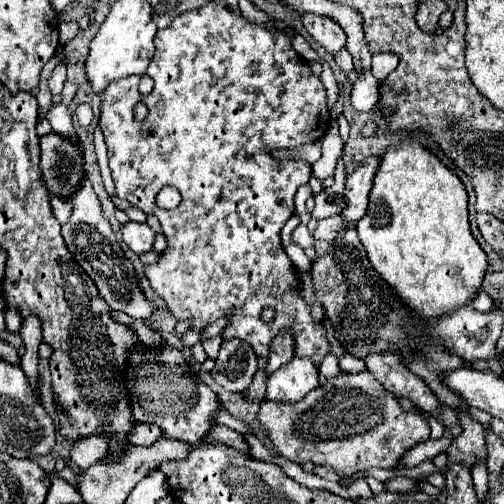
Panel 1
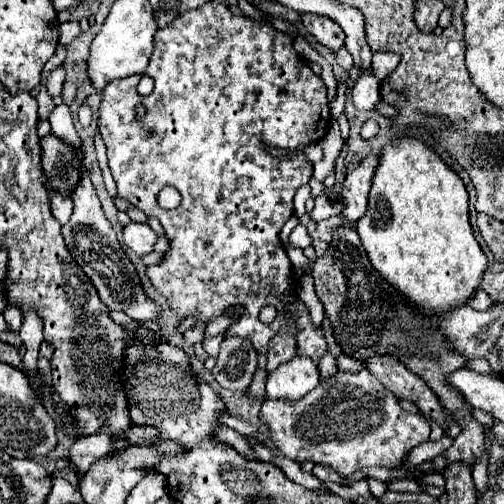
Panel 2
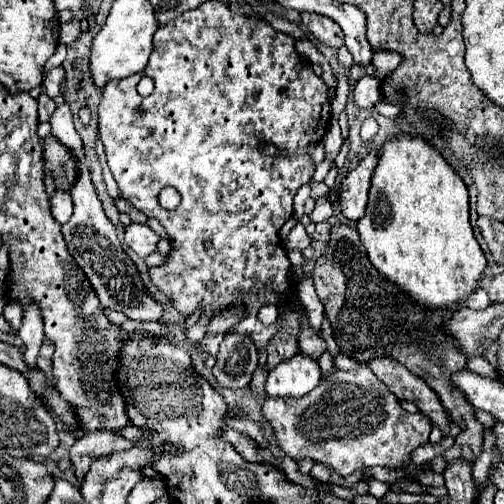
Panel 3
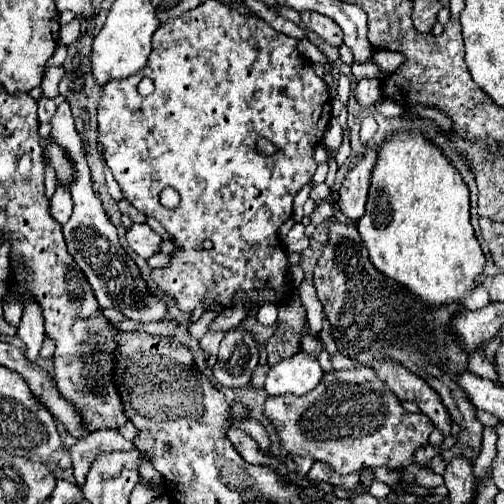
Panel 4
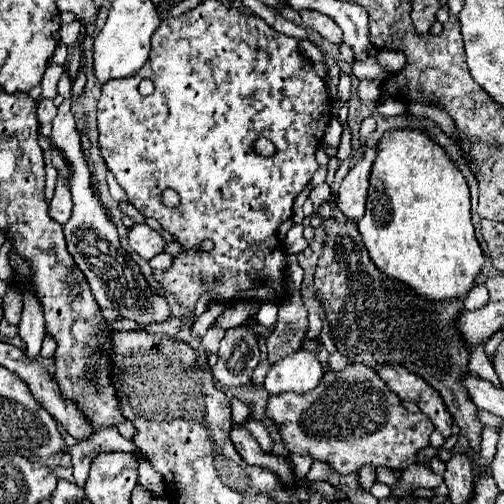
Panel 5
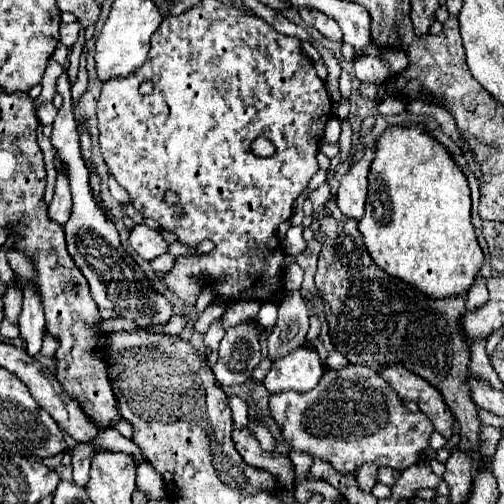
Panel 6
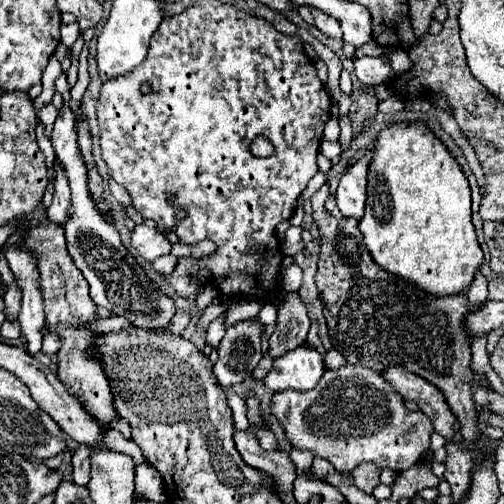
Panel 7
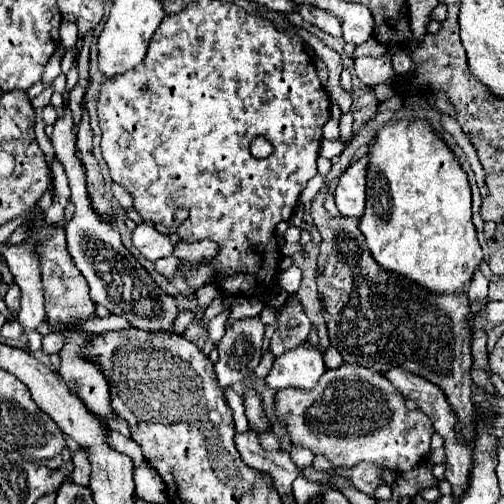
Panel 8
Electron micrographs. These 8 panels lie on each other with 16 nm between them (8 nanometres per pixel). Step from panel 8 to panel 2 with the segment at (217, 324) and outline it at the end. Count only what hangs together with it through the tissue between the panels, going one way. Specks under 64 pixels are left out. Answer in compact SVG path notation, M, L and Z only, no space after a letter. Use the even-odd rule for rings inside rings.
M206 336L204 340L202 340L202 348L210 354L210 356L218 356L218 346L220 346L220 342L224 340L224 336Z

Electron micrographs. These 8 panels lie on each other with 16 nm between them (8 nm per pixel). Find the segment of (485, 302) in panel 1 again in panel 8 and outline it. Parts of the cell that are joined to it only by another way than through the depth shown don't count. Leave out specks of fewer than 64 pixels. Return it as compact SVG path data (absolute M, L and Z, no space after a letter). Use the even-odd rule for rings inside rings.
M476 270L474 276L472 276L472 280L470 280L468 296L470 296L470 302L482 300L482 298L488 296L488 280L486 280L486 276L480 270Z

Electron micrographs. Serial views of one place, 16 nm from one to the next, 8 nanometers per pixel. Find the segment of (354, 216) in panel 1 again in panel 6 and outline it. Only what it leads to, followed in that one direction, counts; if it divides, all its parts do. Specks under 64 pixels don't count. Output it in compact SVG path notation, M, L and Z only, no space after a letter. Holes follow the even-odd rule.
M366 150L364 156L340 180L340 186L336 192L336 204L346 218L360 220L364 216L368 170L370 170L372 156L374 156L374 150Z

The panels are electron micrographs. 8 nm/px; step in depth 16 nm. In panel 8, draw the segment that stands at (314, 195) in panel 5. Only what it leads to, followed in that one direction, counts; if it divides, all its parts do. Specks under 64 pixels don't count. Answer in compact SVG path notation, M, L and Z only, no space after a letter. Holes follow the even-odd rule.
M326 188L314 196L310 214L314 218L314 226L322 234L318 256L322 274L316 276L316 284L330 344L348 364L360 364L378 372L388 372L388 368L400 366L440 386L456 416L464 424L462 434L466 442L472 442L472 312L468 306L468 294L430 292L400 274L380 268L364 242L360 232L360 218L332 216L322 206L324 198Z

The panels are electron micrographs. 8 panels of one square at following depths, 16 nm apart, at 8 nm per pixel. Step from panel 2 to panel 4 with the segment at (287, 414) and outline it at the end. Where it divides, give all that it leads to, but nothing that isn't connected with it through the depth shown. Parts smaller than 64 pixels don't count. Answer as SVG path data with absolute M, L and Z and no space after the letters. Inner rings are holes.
M356 364L350 370L328 372L320 384L302 396L284 394L270 396L264 408L264 414L278 430L280 442L288 456L310 456L314 460L326 462L338 474L352 474L364 466L386 466L392 470L404 470L414 462L414 452L428 444L428 436L434 430L434 424L422 412L408 412L402 408L398 396L374 374L372 368Z

